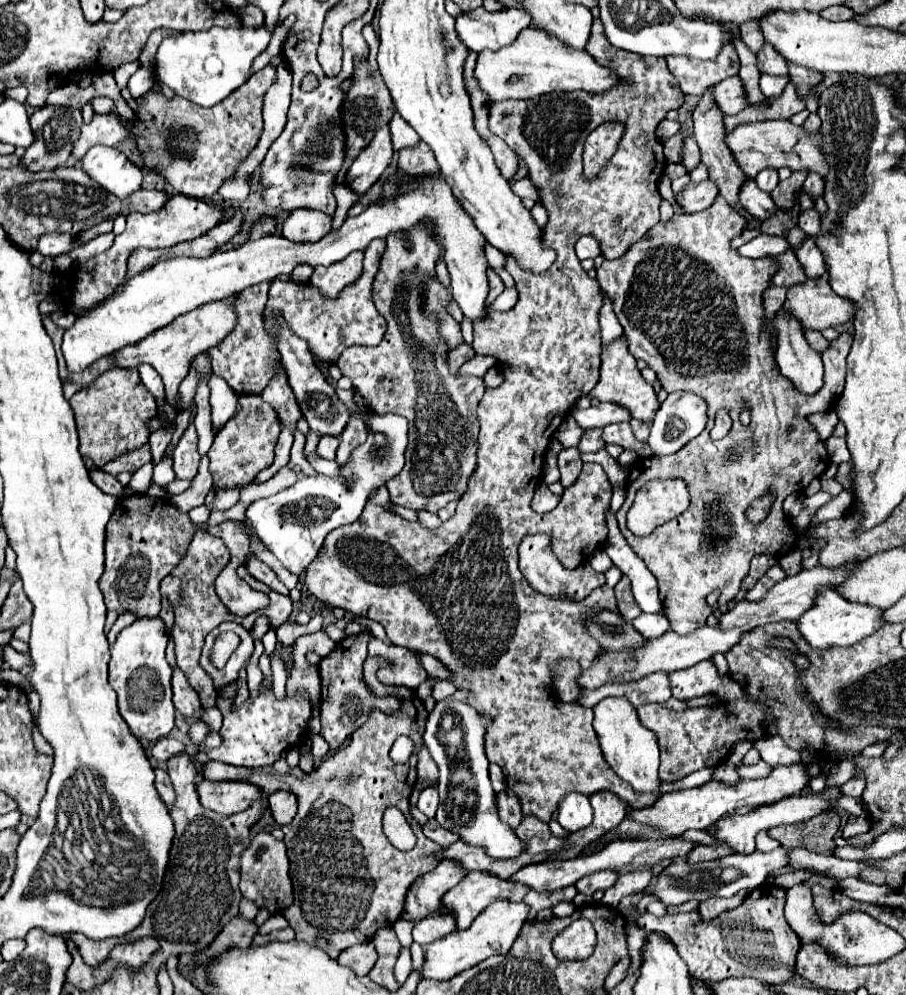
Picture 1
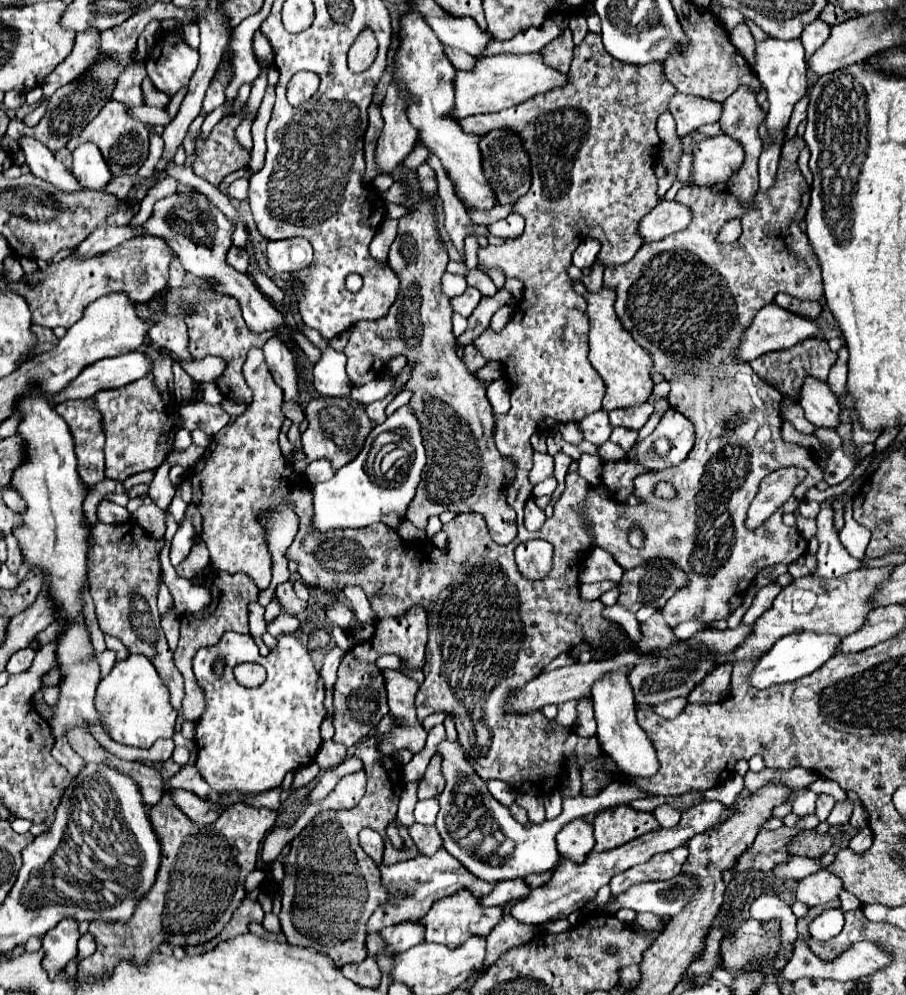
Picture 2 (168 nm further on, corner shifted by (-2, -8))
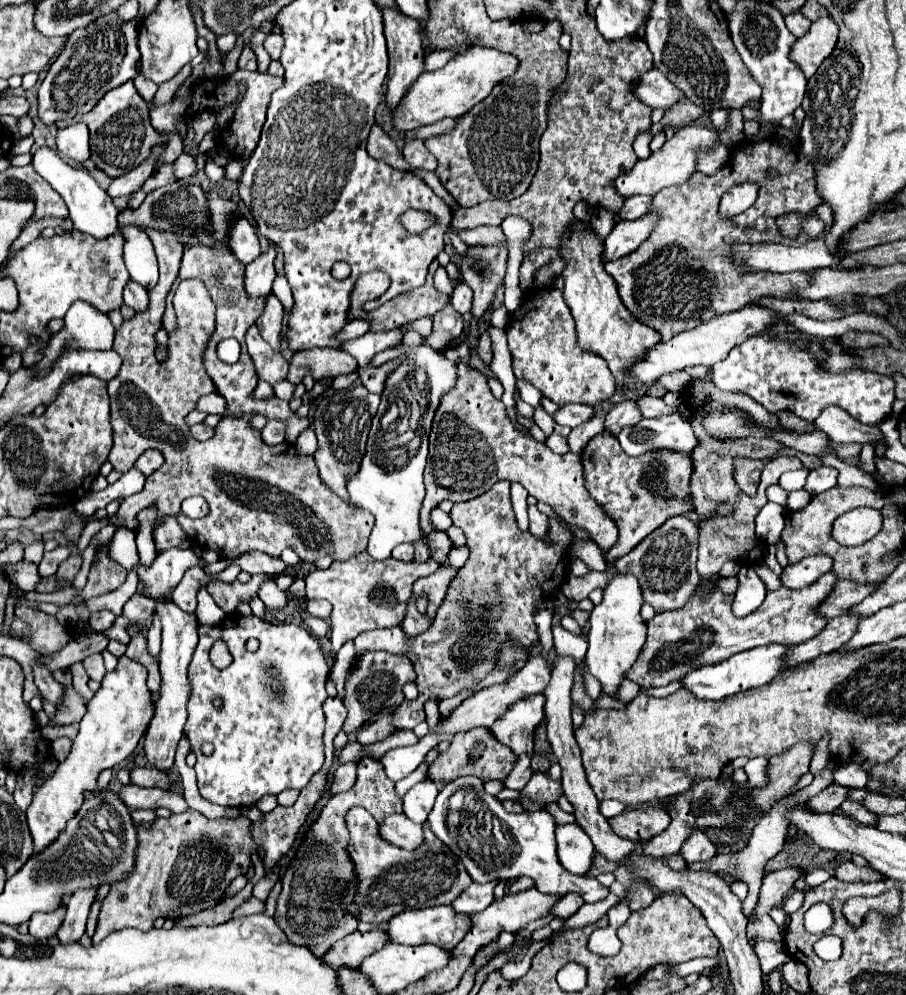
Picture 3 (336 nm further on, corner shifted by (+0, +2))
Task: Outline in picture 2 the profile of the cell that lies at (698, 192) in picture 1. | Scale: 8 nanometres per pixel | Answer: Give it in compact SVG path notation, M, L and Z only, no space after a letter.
M663 200L643 218L639 224L639 234L643 234L645 242L665 238L669 234L675 234L691 224L693 210L689 206L679 204L677 200Z

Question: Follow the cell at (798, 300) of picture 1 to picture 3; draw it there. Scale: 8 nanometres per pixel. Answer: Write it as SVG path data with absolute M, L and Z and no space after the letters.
M745 306L737 312L729 312L729 314L721 314L705 324L699 324L691 330L683 330L681 334L673 336L669 342L659 342L655 344L645 356L641 362L633 364L631 368L627 368L627 378L635 384L653 384L657 382L663 374L673 374L673 372L679 372L687 366L697 366L697 364L703 364L703 366L713 366L715 362L721 362L725 360L725 356L729 354L729 350L735 346L735 344L741 344L747 340L747 336L753 336L753 334L759 334L767 328L771 328L773 324L777 322L775 318L775 312L769 310L769 308L761 308L761 306Z

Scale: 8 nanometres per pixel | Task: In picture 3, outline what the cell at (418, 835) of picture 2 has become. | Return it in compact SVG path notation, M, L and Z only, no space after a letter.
M391 814L379 824L379 836L405 850L413 850L423 842L423 826L413 824L405 814Z

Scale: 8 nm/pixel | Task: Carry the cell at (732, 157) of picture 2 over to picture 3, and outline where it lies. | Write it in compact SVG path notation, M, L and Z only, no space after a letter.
M683 126L679 128L665 144L661 150L651 152L649 158L645 160L637 160L635 166L623 174L615 178L615 190L617 194L621 194L623 198L631 198L637 194L647 194L653 196L659 190L673 186L673 184L683 184L683 180L689 180L689 176L695 172L693 168L693 156L697 154L697 148L711 148L715 142L719 140L715 130L703 128L703 126Z

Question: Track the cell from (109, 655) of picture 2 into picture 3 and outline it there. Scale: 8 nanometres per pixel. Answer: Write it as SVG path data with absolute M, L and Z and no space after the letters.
M101 654L87 656L87 658L83 660L83 666L85 666L89 678L99 680L99 682L105 678L105 666L103 666L103 656L101 656Z

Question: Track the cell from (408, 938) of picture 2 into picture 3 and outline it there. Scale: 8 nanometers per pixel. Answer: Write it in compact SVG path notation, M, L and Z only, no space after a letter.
M381 928L371 930L367 934L355 930L351 936L345 936L343 940L335 942L325 952L325 956L321 956L321 960L335 972L339 968L357 968L357 964L361 964L361 960L369 956L369 952L377 952L377 948L383 948L385 942L389 940L385 940L385 932Z

